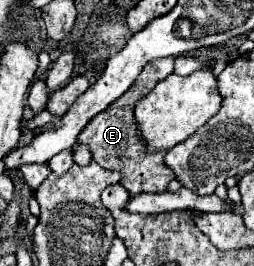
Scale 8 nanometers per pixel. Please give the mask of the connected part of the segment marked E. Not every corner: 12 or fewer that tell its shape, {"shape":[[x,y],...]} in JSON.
{"shape":[[148,62],[124,96],[78,136],[94,162],[122,172],[132,196],[174,180],[168,150],[144,152],[136,102],[174,72]]}

